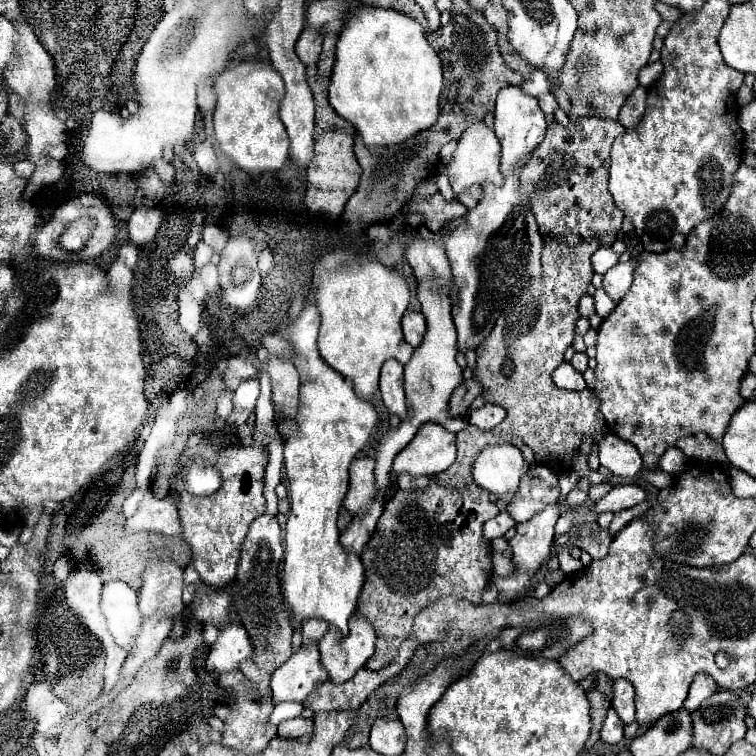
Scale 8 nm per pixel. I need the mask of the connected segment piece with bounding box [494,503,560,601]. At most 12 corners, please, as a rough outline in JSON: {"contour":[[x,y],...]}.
{"contour":[[558,503],[516,525],[516,573],[494,577],[500,599],[514,601],[552,553]]}

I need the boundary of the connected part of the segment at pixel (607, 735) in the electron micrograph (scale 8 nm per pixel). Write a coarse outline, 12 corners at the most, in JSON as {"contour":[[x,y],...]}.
{"contour":[[614,709],[606,715],[600,739],[616,745],[624,739],[624,723]]}

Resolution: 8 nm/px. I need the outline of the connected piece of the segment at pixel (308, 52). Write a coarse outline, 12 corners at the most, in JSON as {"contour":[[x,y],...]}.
{"contour":[[304,29],[296,53],[304,65],[318,63],[322,33]]}

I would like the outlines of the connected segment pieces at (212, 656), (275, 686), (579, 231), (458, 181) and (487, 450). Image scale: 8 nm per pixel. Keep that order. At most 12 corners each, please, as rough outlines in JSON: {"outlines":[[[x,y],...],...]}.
{"outlines":[[[220,627],[206,667],[234,671],[250,655],[244,627]],[[318,643],[272,673],[276,703],[302,703],[324,681]],[[620,121],[548,125],[520,169],[542,235],[616,241]],[[470,125],[448,163],[455,198],[502,185],[500,141]],[[514,445],[484,447],[472,479],[514,493],[528,463]]]}

